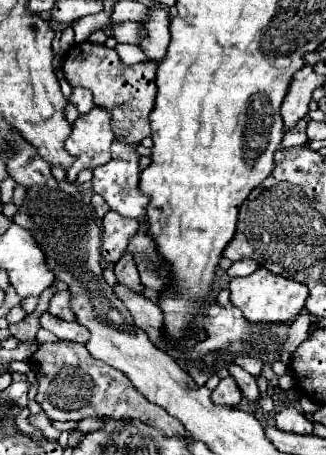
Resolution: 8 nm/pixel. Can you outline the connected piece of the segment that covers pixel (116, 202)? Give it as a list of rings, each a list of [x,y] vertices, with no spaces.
[[[114,139],[114,143],[112,143],[112,159],[104,167],[96,167],[94,169],[94,177],[92,177],[92,185],[94,187],[92,189],[98,195],[102,195],[106,199],[106,203],[110,205],[110,209],[118,211],[120,215],[142,219],[144,217],[144,209],[148,205],[148,197],[138,191],[138,177],[140,177],[138,161],[140,161],[140,155],[136,153],[136,147]]]

